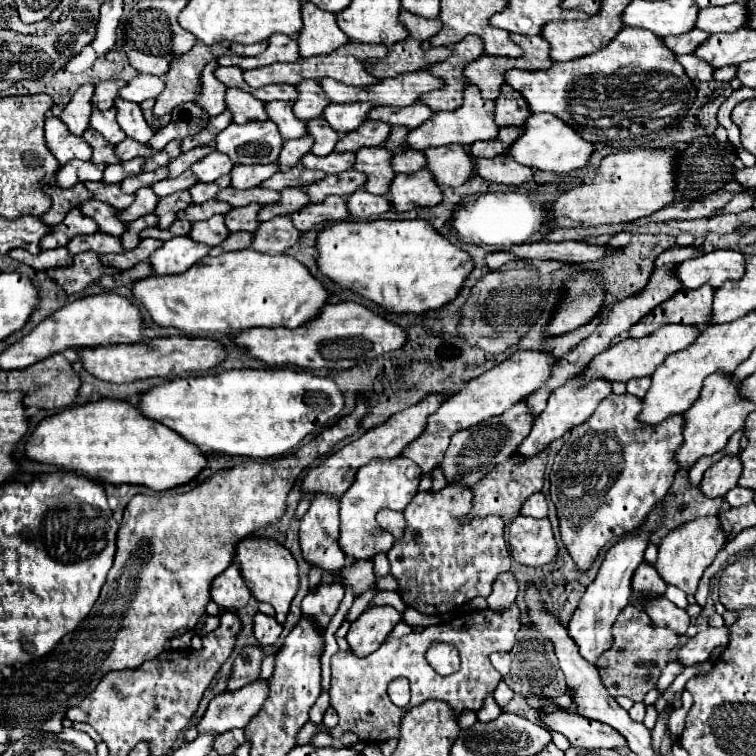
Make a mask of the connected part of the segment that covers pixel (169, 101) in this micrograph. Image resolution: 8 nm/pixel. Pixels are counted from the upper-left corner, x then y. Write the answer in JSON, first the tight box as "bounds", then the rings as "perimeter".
{"bounds":[153,41,267,115],"perimeter":[[[267,41],[263,43],[255,43],[255,45],[239,45],[239,43],[219,43],[219,45],[201,45],[197,43],[193,49],[189,49],[187,53],[183,55],[177,55],[171,59],[171,69],[163,75],[163,81],[165,81],[165,89],[163,93],[155,99],[155,107],[153,107],[153,115],[167,115],[173,111],[173,107],[181,105],[181,103],[187,103],[187,101],[193,101],[197,91],[199,91],[199,73],[203,69],[205,63],[213,61],[215,57],[221,57],[221,55],[259,55],[267,49]]]}

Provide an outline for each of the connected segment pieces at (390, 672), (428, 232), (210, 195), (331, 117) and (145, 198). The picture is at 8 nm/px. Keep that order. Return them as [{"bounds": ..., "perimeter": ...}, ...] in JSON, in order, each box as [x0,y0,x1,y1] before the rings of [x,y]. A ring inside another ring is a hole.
[{"bounds":[329,605,519,743],"perimeter":[[[511,605],[505,611],[469,611],[449,619],[447,623],[413,631],[411,635],[405,635],[401,639],[389,637],[375,653],[369,653],[367,657],[355,657],[355,653],[351,651],[337,651],[331,659],[329,695],[331,705],[339,715],[339,723],[329,731],[331,737],[339,739],[345,733],[353,733],[359,737],[359,741],[367,743],[381,743],[391,737],[399,737],[399,721],[405,711],[421,705],[427,699],[447,701],[455,713],[461,713],[463,709],[479,711],[483,699],[491,691],[495,691],[501,679],[501,675],[491,665],[489,655],[493,651],[509,651],[515,643],[515,633],[519,631],[519,627],[519,607]],[[435,641],[445,641],[457,647],[461,657],[461,669],[457,673],[441,677],[439,673],[435,673],[435,669],[431,669],[431,665],[427,665],[425,653]],[[397,677],[405,677],[411,683],[411,701],[405,709],[393,705],[387,693],[389,683]]]},{"bounds":[315,219,473,313],"perimeter":[[[377,219],[377,221],[335,221],[325,225],[315,241],[317,249],[317,267],[319,271],[337,283],[343,289],[349,289],[389,313],[425,313],[431,309],[439,309],[447,301],[451,301],[461,289],[465,277],[471,273],[473,263],[469,255],[455,245],[451,245],[443,235],[439,235],[427,221],[423,219]]]},{"bounds":[189,177,229,203],"perimeter":[[[219,177],[219,181],[213,181],[213,183],[197,183],[189,193],[193,203],[205,203],[209,199],[215,199],[217,191],[227,185],[229,185],[229,177]]]},{"bounds":[323,103,371,135],"perimeter":[[[331,103],[323,111],[323,119],[331,125],[331,129],[343,135],[343,133],[349,133],[351,129],[357,129],[365,121],[365,115],[369,109],[371,109],[371,103],[347,103],[347,105]]]},{"bounds":[119,187,159,221],"perimeter":[[[143,187],[143,189],[139,189],[135,193],[135,201],[127,209],[119,211],[119,219],[121,221],[133,221],[133,219],[137,219],[141,215],[153,213],[157,201],[159,201],[159,197],[149,187]]]}]

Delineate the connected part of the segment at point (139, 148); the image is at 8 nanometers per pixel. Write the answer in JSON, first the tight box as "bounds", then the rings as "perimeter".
{"bounds":[115,139,157,161],"perimeter":[[[125,139],[123,143],[117,143],[115,145],[115,155],[121,159],[121,161],[127,161],[127,159],[133,159],[133,157],[149,157],[149,155],[155,155],[157,151],[151,149],[151,147],[145,147],[143,143],[137,143],[135,139]]]}

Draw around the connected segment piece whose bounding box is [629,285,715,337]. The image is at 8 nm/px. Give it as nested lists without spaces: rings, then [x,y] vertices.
[[[703,285],[693,291],[677,291],[671,301],[659,305],[639,321],[629,335],[631,337],[645,337],[657,331],[661,325],[667,323],[681,323],[681,325],[699,325],[699,321],[707,321],[707,313],[711,313],[711,297],[715,289],[711,285]]]

